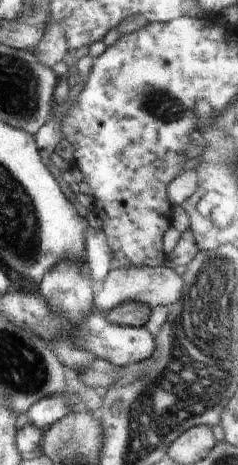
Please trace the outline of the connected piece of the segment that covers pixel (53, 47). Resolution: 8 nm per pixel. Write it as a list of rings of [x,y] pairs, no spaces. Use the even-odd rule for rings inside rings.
[[[50,23],[42,40],[28,51],[37,58],[37,63],[52,69],[55,62],[69,60],[68,50],[67,36],[63,26],[60,23]]]

